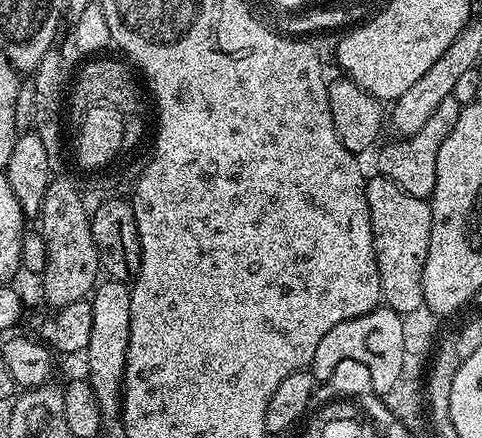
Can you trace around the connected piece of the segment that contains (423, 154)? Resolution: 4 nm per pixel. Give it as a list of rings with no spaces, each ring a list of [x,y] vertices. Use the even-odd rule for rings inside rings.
[[[452,97],[439,101],[439,109],[431,113],[431,121],[419,129],[419,133],[394,138],[394,143],[389,143],[377,155],[377,168],[380,174],[387,176],[399,189],[411,193],[411,197],[429,199],[435,189],[435,161],[439,153],[439,145],[447,141],[453,123],[459,121],[462,104]]]

